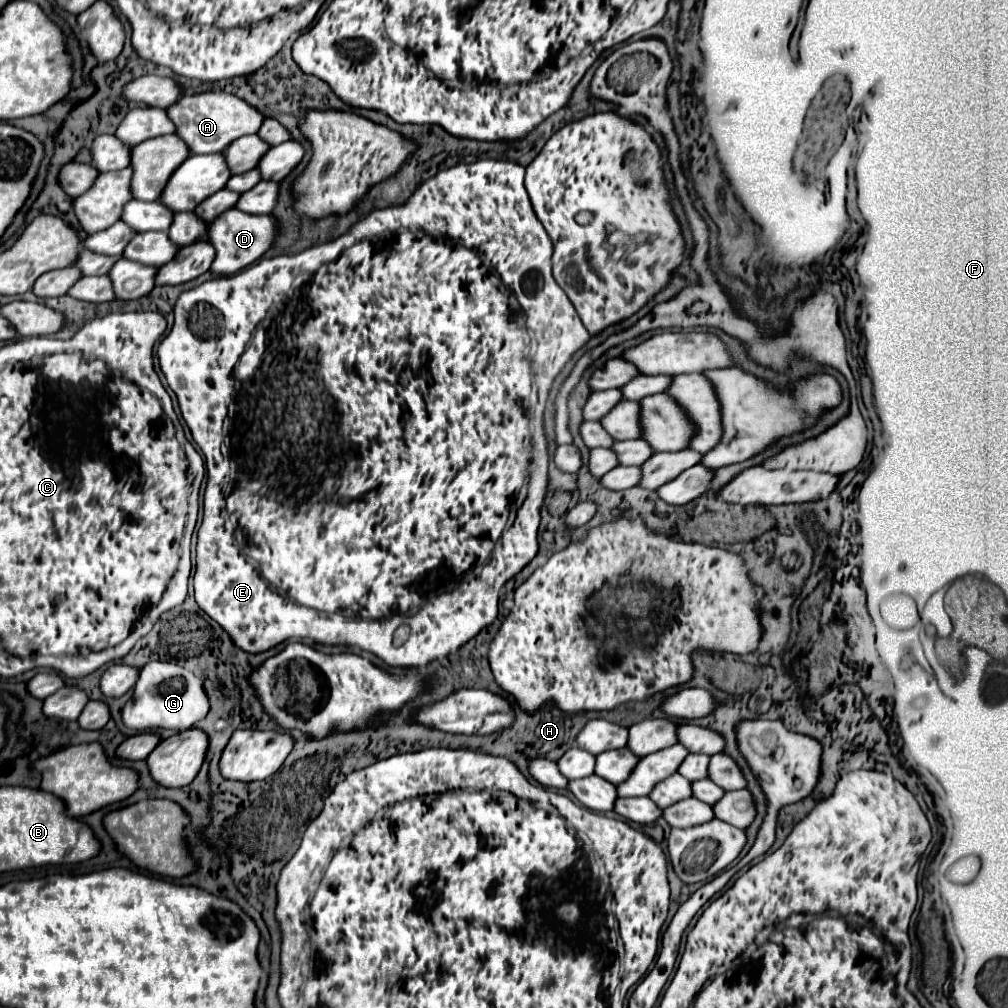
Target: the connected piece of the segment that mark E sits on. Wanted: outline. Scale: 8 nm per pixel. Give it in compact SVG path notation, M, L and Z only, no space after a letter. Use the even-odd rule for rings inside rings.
M487 159L487 161L475 161L475 163L471 163L471 165L457 165L457 167L453 167L453 169L445 169L445 171L443 171L443 173L437 173L437 175L435 175L435 177L431 177L431 181L429 181L429 179L427 179L427 181L425 181L425 183L423 183L423 185L421 185L421 187L419 187L419 189L417 189L417 191L415 191L415 195L413 195L413 199L411 199L411 201L407 201L407 203L405 203L405 205L399 205L399 207L387 207L387 209L379 209L379 211L373 211L373 213L371 213L371 215L369 215L369 217L367 217L367 219L363 219L363 221L361 221L361 223L357 223L357 225L355 225L355 227L353 227L353 229L349 229L349 233L345 233L345 235L343 235L343 237L339 237L339 239L335 239L335 241L331 241L331 243L327 243L327 245L319 245L319 247L311 247L311 248L308 248L308 249L306 249L306 250L305 250L305 251L303 251L303 252L301 252L301 253L299 253L299 255L293 255L293 257L287 257L287 255L281 255L281 257L273 257L273 259L261 259L261 261L257 261L257 263L255 263L255 265L249 265L249 267L245 267L245 269L241 269L241 271L239 271L239 273L235 273L235 275L227 275L227 277L219 277L219 279L211 279L211 281L205 281L205 283L203 283L203 285L199 285L199 287L195 287L195 289L191 289L191 291L185 291L185 293L183 293L183 295L181 295L181 297L179 297L179 299L177 299L177 305L175 305L175 309L173 309L173 311L175 311L175 325L173 325L173 329L171 329L171 331L169 331L169 335L167 335L167 337L165 337L165 339L163 339L163 341L161 341L161 345L159 345L159 349L157 349L157 355L159 355L159 365L161 365L161 371L163 371L163 375L165 375L165 379L167 379L167 383L169 383L169 387L171 387L171 389L173 389L173 391L175 391L175 395L177 395L177 401L179 401L179 407L181 407L181 415L183 415L183 419L185 419L185 423L187 423L187 425L189 425L189 429L191 429L191 435L193 435L193 439L195 439L195 443L197 443L197 445L199 445L199 447L201 447L201 451L203 451L203 455L205 455L205 465L207 465L207 489L205 489L205 495L203 495L203 523L201 523L201 527L199 527L199 539L197 539L197 573L195 573L195 577L193 577L193 579L195 579L195 601L197 601L197 605L199 605L199 607L201 607L201 609L203 609L203 611L205 611L205 613L207 613L207 615L209 615L209 617L211 617L211 619L215 619L215 621L217 621L217 623L219 623L219 625L221 625L221 627L223 627L223 629L225 629L225 631L227 631L227 633L229 633L229 635L231 635L231 639L233 639L233 643L235 643L235 645L237 645L237 647L241 647L241 649L245 649L245 651L249 651L249 653L259 653L259 651L265 651L265 649L269 649L269 647L275 647L275 645L277 645L277 643L283 643L283 641L287 641L287 639L313 639L313 641L319 641L319 643L329 643L329 645L333 645L333 643L345 643L345 645L359 645L359 647L361 647L361 649L367 649L367 651L373 651L373 653L375 653L375 655L377 655L377 657L379 657L379 659L383 659L383 661L385 661L385 663L387 663L387 665L391 665L391 667L419 667L419 665L427 665L427 663L429 663L429 661L433 661L433 659L439 659L439 657L443 657L443 655L447 655L447 653L449 653L449 651L455 651L455 649L459 649L459 647L461 647L461 645L463 645L463 643L467 643L467 641L469 641L469 639L471 639L471 637L475 637L475 635L477 635L477 633L479 633L479 631L481 631L481 629L483 629L483 627L485 627L485 625L489 625L489 623L493 623L493 621L495 621L495 617L497 617L497 603L499 603L499 591L501 591L501 587L503 587L503 585L505 585L505 581L507 581L507 579L511 579L511 577L513 577L513 575L515 575L515 573L519 573L519 571L521 571L521 569L523 569L523 567L525 567L525 563L527 563L527 561L531 561L531 559L533 559L533 555L535 555L535 553L537 553L537 527L539 527L539 509L541 509L541 505L543 505L543 497L545 497L545 485L547 485L547 463L550 463L550 461L551 461L551 457L550 457L550 456L549 456L549 453L548 453L548 441L547 441L547 438L546 438L546 432L545 432L545 428L544 428L544 425L543 425L543 423L544 423L544 422L543 422L543 415L544 415L544 410L545 410L545 406L546 406L546 403L547 403L547 401L548 401L548 397L549 397L549 387L551 387L551 383L553 383L553 379L555 379L555 375L557 375L557 373L559 373L559 371L561 371L561 369L563 369L563 365L565 365L565 363L567 363L567 361L569 361L569 357L571 357L571 355L573 355L573 353L575 353L575 351L577 351L577 349L579 349L579 347L581 347L581 345L583 345L583 343L585 343L585 341L587 341L587 339L589 339L589 333L587 333L587 329L585 329L585 327L583 327L583 323L581 323L581 319L579 319L579 315L577 315L577 311L575 311L575 307L573 307L573 303L571 303L571 301L569 301L569 297L567 297L567 295L565 295L565 293L563 293L563 291L561 291L561 287L559 287L559 285L557 285L557 283L556 283L556 281L555 281L555 279L554 279L554 277L553 277L553 274L552 274L552 262L551 262L551 256L552 256L552 255L553 255L553 243L551 243L551 239L549 239L549 235L547 235L547 231L545 231L545 227L543 227L543 225L541 225L541 223L539 223L539 219L537 219L537 215L535 215L535 211L533 211L533 207L531 207L531 201L529 201L529 195L527 195L527 191L525 191L525 185L523 185L523 177L525 177L525 167L521 167L521 165L519 165L519 163L513 163L513 161L495 161L495 159ZM533 273L540 273L540 274L541 274L541 275L542 275L542 277L543 277L543 281L544 281L544 284L543 284L543 285L537 285L537 281L533 281ZM527 329L529 329L529 331L533 331L533 335L535 335L535 339L537 339L537 353L535 353L535 357L533 357L533 361L531 361L531 355L529 355L529 333L527 333ZM531 369L533 369L533 383L535 383L535 389L537 389L537 399L535 399L535 405L533 405L533 407L531 407L531 408L529 408L529 409L527 409L527 410L526 410L526 415L525 415L525 411L523 411L523 407L521 407L521 399L523 399L523 397L527 397L527 395L531 395ZM231 375L233 375L233 387L235 387L235 411L233 411L233 413L229 413L229 417L227 417L227 405L229 405L229 401L231 401L231 395L233 395L233 387L231 387ZM525 471L527 471L527 487L525 487L525 489L527 489L527 497L525 497L525 499L523 499L523 505L521 505L521 507L519 507L519 513L517 513L517 517L515 517L515 523L513 523L513 525L511 525L511 529L507 529L507 535L505 535L505 543L501 543L501 541L499 541L499 539L501 539L501 535L503 535L503 531L505 531L505 519L507 519L507 513L509 513L509 509L507 509L507 503L509 503L509 497L511 497L511 493L517 493L517 491L519 491L519 489L521 489L521 485L523 485L523 483L525 483ZM263 475L265 475L265 499L271 499L271 507L267 507L267 511L263 511ZM223 487L227 487L227 507L223 507L223 499L225 499L225 491L223 491ZM309 499L317 499L317 503L319 503L319 505L317 505L317 503L315 503L315 505L313 505L313 503L311 503L311 501L309 501ZM247 559L249 559L249 561L251 561L251 563L253 563L253 561L257 561L257 563L259 563L259 567L261 567L261 573L259 573L259 571L257 571L257 569L255 569L255 567L251 567L251 563L247 563ZM267 579L269 579L269 581L273 581L273 583L275 583L275 585L277 585L277 583L279 583L279 587L281 587L281 589L283 589L283 591L285 591L285 595L287 595L287 597L285 597L285 595L281 595L281 591L279 591L279 589L277 589L277 587L275 587L275 585L271 585L271 583L267 583ZM441 591L443 591L443 595L439 595L439 599L435 599L435 603L425 603L425 599L429 599L429 597L433 597L433 595L435 595L435 593L441 593ZM311 607L315 607L315 609L321 609L321 611L327 611L327 613L341 613L341 610L345 610L345 609L349 609L349 615L319 615L319 611L311 611ZM391 611L415 611L415 615L407 615L407 621L409 621L409 625L411 625L411 635L409 635L409 639L407 639L407 641L405 641L405 643L403 643L403 645L401 645L401 647L395 647L395 645L393 645L393 631L395 631L395 629L397 629L397 627L399 627L399 625L401 625L401 623L403 623L403 615L389 615L389 613L391 613Z

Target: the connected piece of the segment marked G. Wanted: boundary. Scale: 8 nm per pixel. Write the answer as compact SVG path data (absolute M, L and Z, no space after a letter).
M151 661L147 663L133 687L133 699L121 709L121 721L127 729L137 733L151 733L157 729L183 731L199 723L209 711L209 699L203 691L203 681L179 663Z

